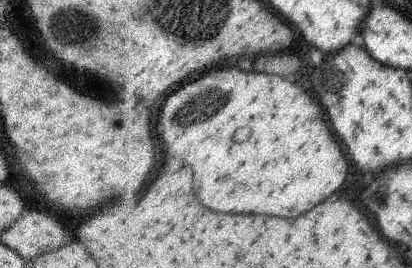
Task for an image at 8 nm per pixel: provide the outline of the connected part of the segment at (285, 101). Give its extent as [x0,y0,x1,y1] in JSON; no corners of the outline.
[164,67,350,217]

